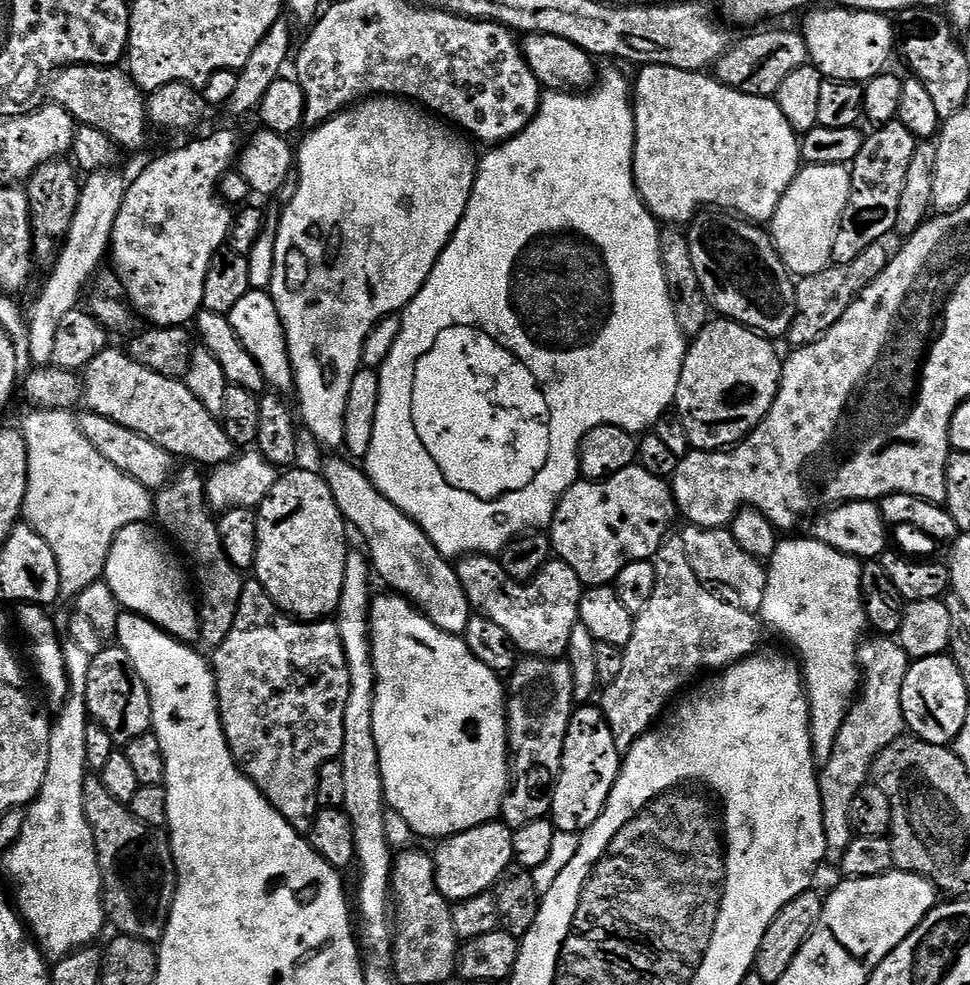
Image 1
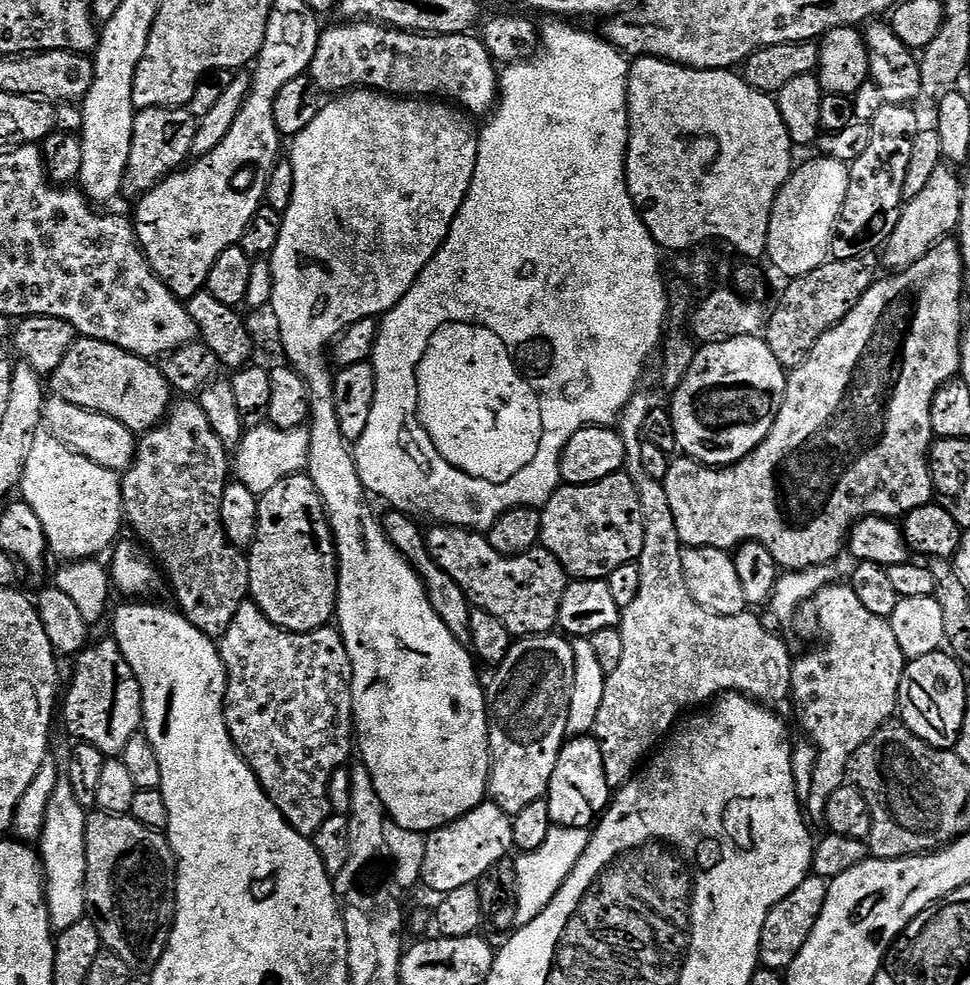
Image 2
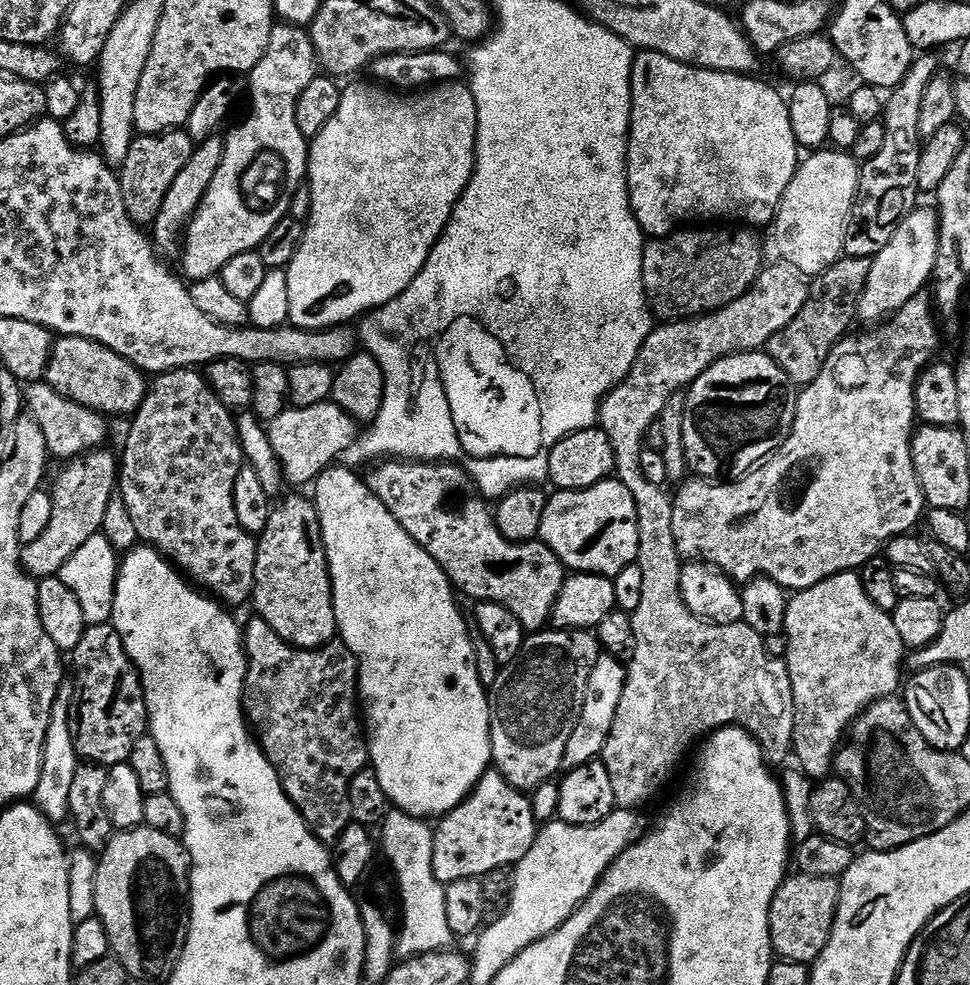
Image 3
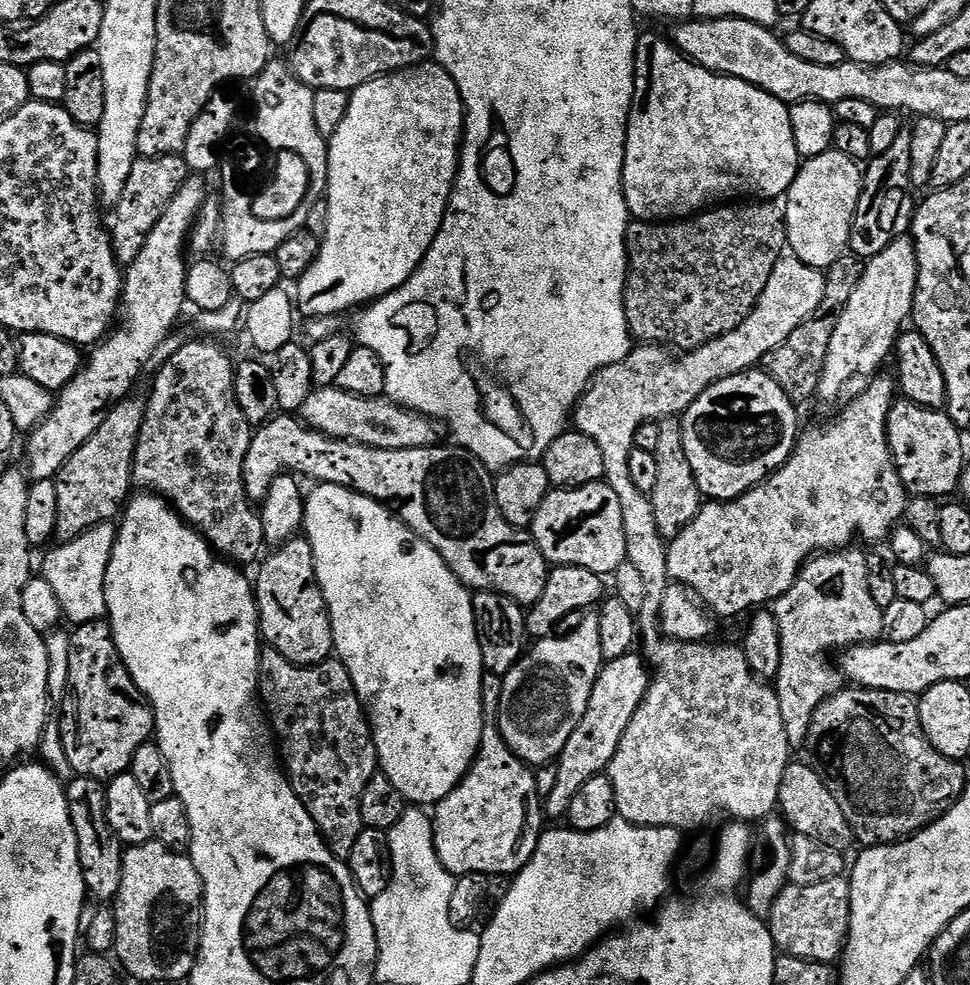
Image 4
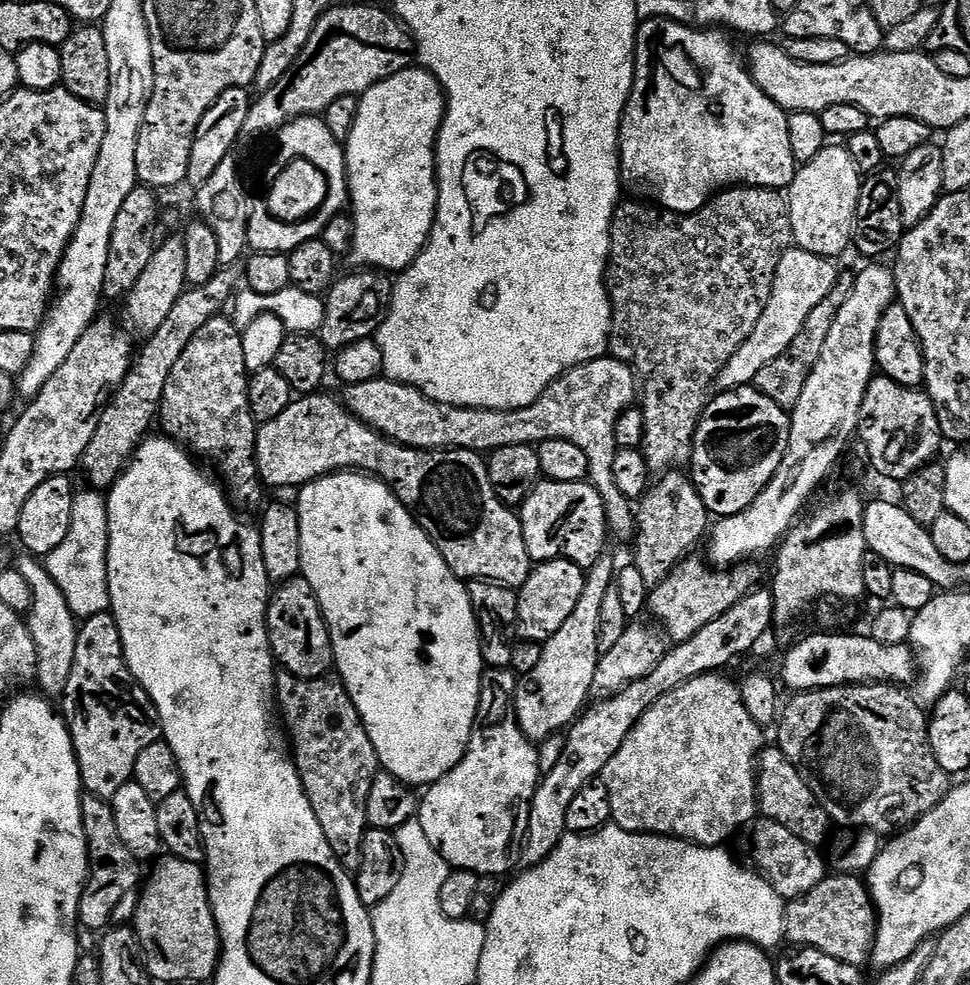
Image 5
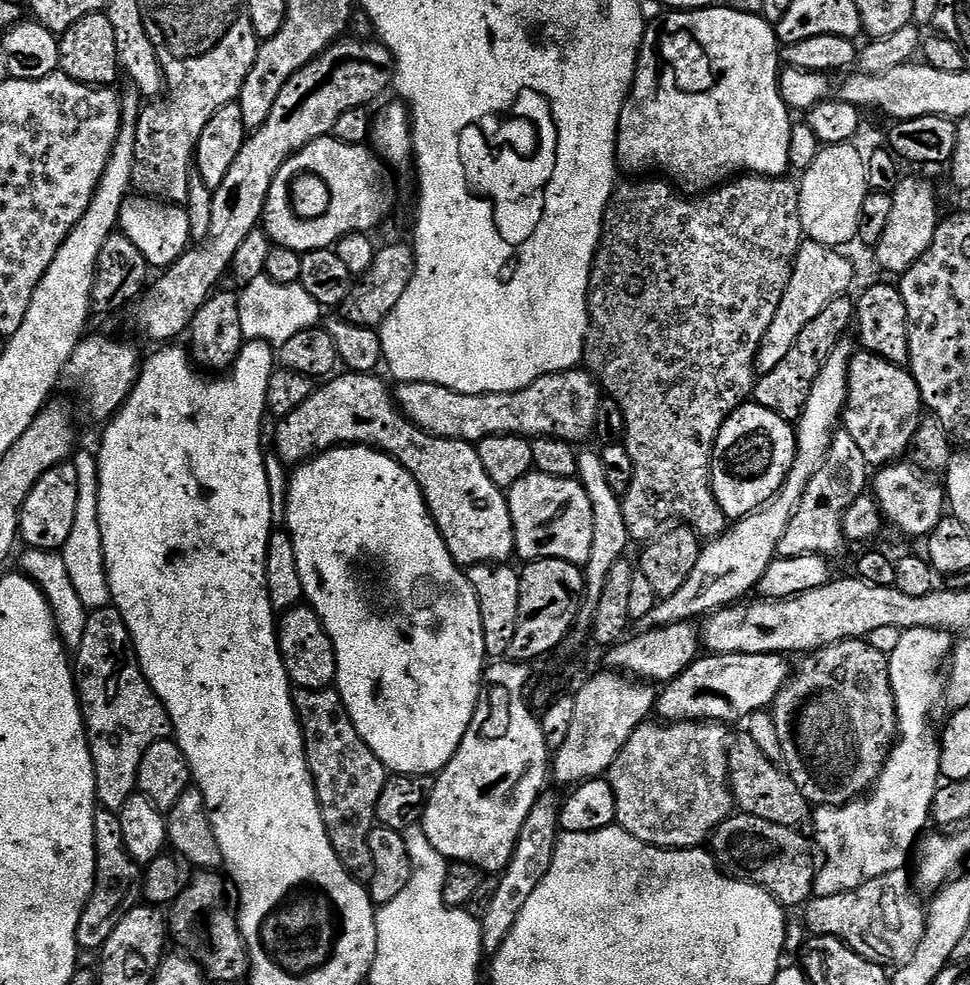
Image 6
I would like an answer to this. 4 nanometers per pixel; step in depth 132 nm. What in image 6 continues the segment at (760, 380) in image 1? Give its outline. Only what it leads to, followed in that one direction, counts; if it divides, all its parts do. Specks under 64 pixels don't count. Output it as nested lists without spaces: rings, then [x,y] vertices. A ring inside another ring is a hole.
[[[745,402],[726,418],[712,451],[712,493],[729,521],[741,520],[769,504],[786,482],[796,457],[796,430],[774,410]]]

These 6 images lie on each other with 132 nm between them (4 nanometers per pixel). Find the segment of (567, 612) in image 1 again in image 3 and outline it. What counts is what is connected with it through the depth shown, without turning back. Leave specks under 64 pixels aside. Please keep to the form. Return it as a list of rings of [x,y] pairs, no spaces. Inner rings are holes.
[[[388,458],[383,462],[377,463],[372,470],[373,472],[369,476],[366,476],[368,488],[383,502],[386,510],[390,510],[390,514],[394,514],[394,518],[406,530],[406,534],[410,534],[410,538],[414,538],[414,542],[418,542],[418,546],[422,546],[422,550],[426,550],[430,554],[430,558],[434,558],[434,562],[438,562],[438,566],[448,575],[449,580],[452,581],[453,585],[461,593],[464,591],[466,595],[473,596],[473,601],[476,602],[506,606],[506,610],[510,610],[510,614],[514,614],[514,618],[518,618],[518,622],[524,627],[525,633],[528,634],[535,634],[541,631],[551,621],[554,602],[558,598],[558,594],[562,590],[566,579],[566,569],[563,562],[556,557],[554,550],[547,548],[543,542],[511,544],[496,528],[496,521],[493,513],[490,511],[489,505],[483,496],[477,494],[476,485],[472,483],[472,479],[468,477],[468,473],[460,465],[451,462],[413,462],[410,460]]]

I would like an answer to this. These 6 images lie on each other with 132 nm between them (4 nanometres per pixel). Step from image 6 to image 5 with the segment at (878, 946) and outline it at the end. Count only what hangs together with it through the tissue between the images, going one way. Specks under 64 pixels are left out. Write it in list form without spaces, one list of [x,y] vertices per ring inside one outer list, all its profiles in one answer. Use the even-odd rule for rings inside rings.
[[[825,875],[814,890],[791,901],[784,913],[784,930],[787,939],[793,940],[793,945],[817,948],[822,950],[822,954],[830,954],[830,958],[864,966],[864,963],[867,965],[871,961],[876,942],[876,905],[872,903],[867,883],[859,875],[839,875]]]

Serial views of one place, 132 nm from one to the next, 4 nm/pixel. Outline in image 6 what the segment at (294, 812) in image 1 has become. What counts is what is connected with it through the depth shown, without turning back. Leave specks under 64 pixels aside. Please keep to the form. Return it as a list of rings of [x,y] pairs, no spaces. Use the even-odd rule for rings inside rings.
[[[335,687],[296,688],[296,716],[304,735],[304,753],[316,787],[320,813],[328,831],[334,854],[356,880],[371,882],[374,858],[370,854],[368,835],[377,823],[378,794],[390,775],[384,763],[366,746]]]

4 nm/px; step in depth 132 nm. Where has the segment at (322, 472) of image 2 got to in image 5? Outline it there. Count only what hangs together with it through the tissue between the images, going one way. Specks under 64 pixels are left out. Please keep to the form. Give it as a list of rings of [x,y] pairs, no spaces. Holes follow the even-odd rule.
[[[409,66],[366,90],[359,101],[358,118],[346,141],[353,265],[399,274],[419,258],[436,221],[436,139],[444,121],[444,87],[427,68]],[[341,470],[311,480],[299,489],[300,501],[294,507],[300,519],[302,534],[302,558],[300,572],[302,578],[316,595],[320,613],[328,627],[332,639],[332,655],[334,668],[344,689],[350,694],[362,722],[366,726],[366,734],[370,734],[370,742],[374,742],[376,756],[380,759],[380,767],[385,772],[394,774],[409,786],[427,786],[441,780],[450,769],[458,766],[468,749],[468,739],[472,736],[472,728],[476,724],[476,711],[480,705],[480,683],[486,671],[484,655],[480,649],[480,628],[476,625],[474,606],[470,602],[468,584],[455,576],[446,566],[446,558],[434,546],[432,539],[426,534],[424,527],[406,510],[406,506],[397,498],[395,492],[383,480],[355,470]]]

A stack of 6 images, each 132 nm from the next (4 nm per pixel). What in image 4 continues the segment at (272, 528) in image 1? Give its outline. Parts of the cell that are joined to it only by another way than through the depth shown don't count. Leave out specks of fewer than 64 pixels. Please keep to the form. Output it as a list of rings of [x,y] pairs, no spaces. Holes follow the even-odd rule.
[[[293,538],[273,552],[276,553],[268,561],[265,559],[259,565],[260,577],[254,580],[263,639],[267,643],[269,640],[272,643],[269,645],[293,664],[315,666],[327,661],[334,648],[332,622],[328,619],[324,592],[316,581],[316,559],[312,548],[307,539]]]

